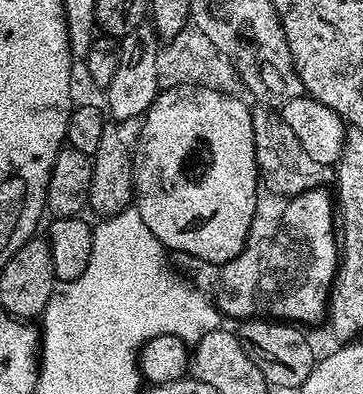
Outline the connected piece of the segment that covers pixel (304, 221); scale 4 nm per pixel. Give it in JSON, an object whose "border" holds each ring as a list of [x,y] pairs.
{"border":[[[320,187],[290,196],[286,203],[286,215],[290,224],[302,228],[302,232],[309,236],[313,244],[313,252],[316,253],[316,266],[309,274],[309,284],[305,285],[304,289],[293,293],[288,299],[276,298],[275,304],[280,308],[277,317],[285,323],[296,323],[301,327],[317,327],[326,320],[329,312],[329,291],[333,288],[333,278],[337,275],[339,264],[339,237],[335,232],[334,194],[328,188]]]}

